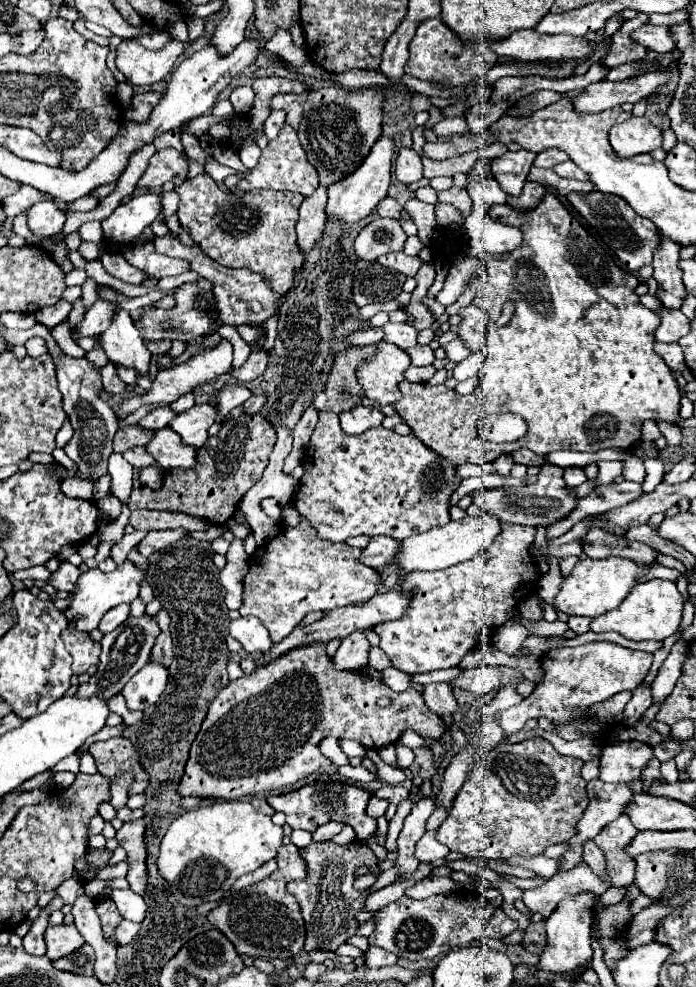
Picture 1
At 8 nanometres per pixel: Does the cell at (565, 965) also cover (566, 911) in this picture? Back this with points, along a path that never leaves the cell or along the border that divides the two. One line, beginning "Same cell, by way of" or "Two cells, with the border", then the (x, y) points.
Same cell, by way of (560, 960)

